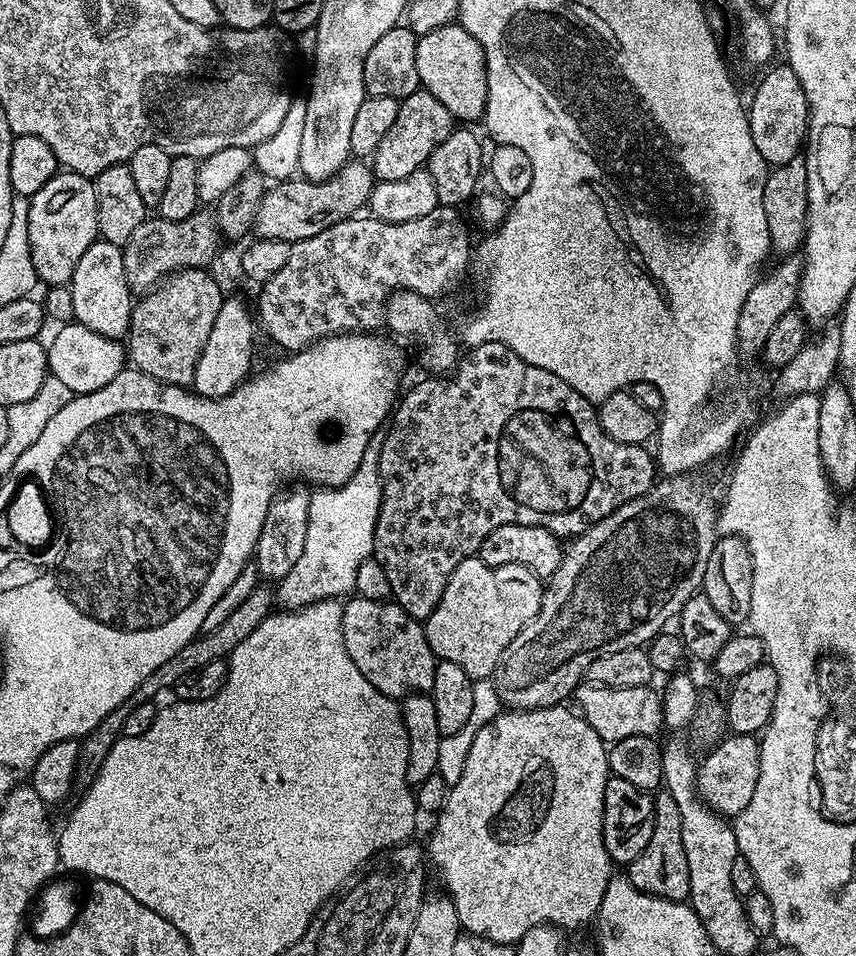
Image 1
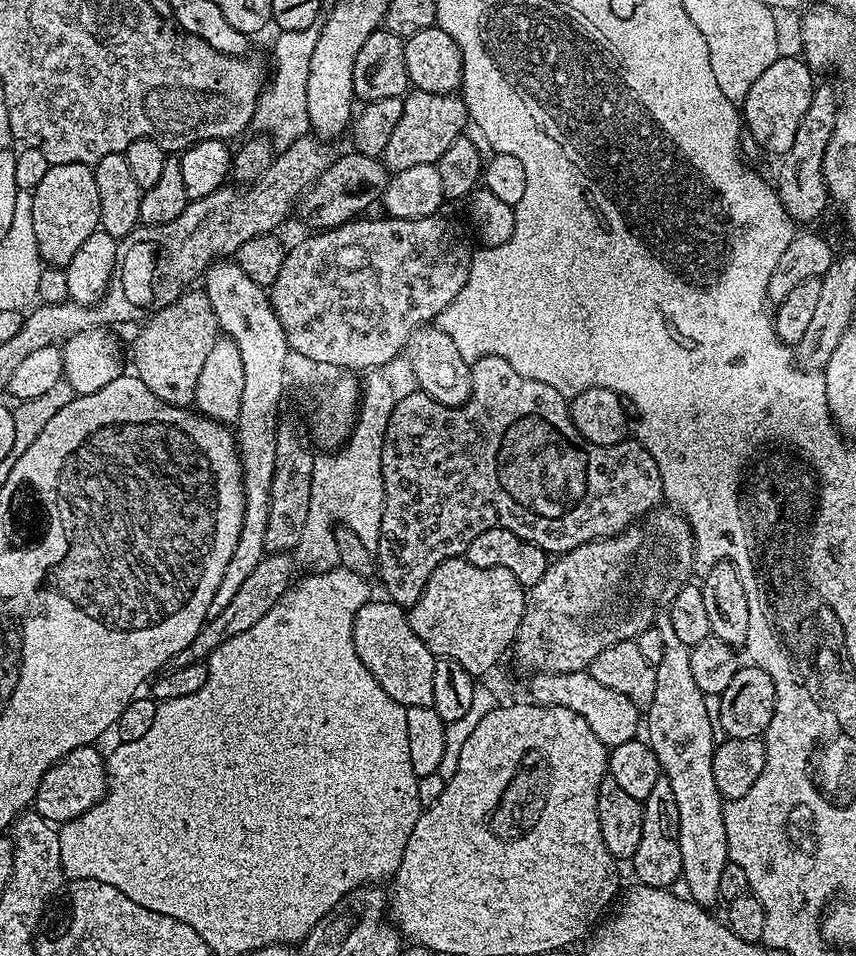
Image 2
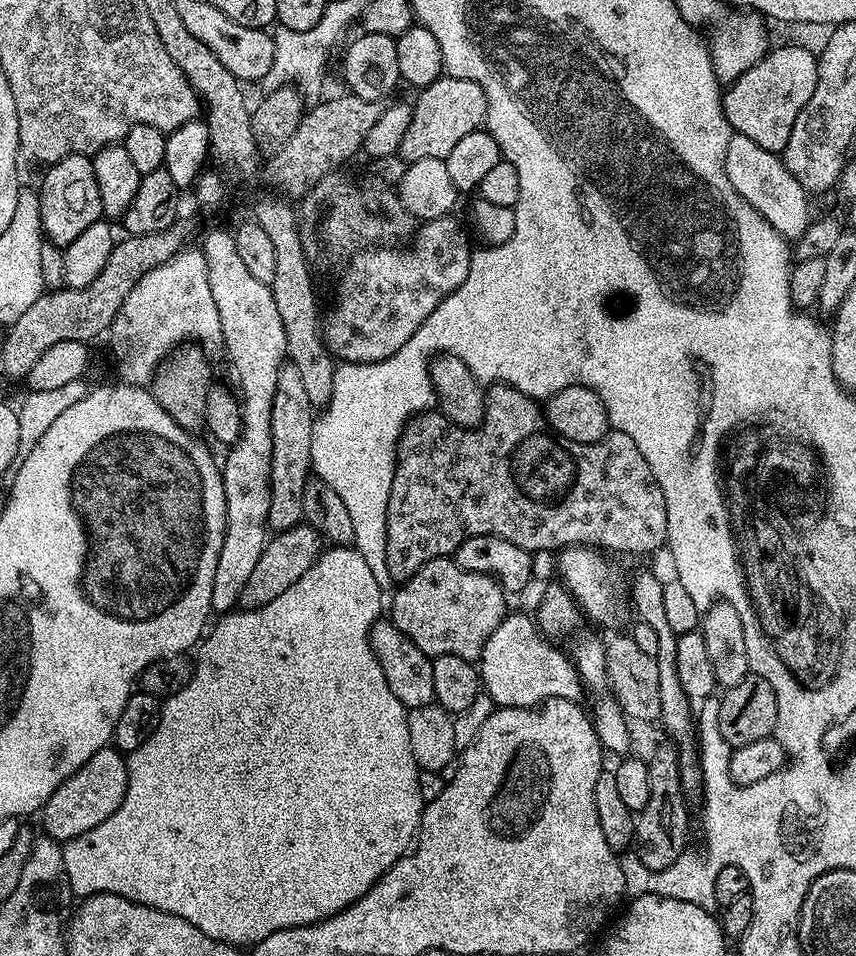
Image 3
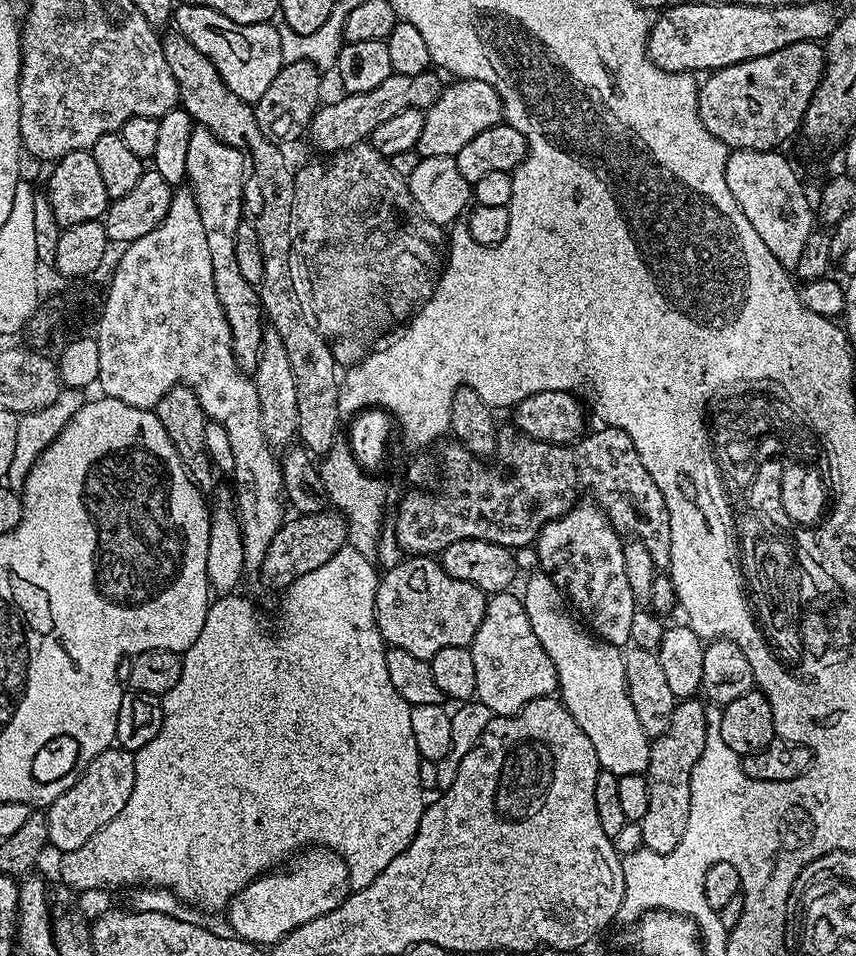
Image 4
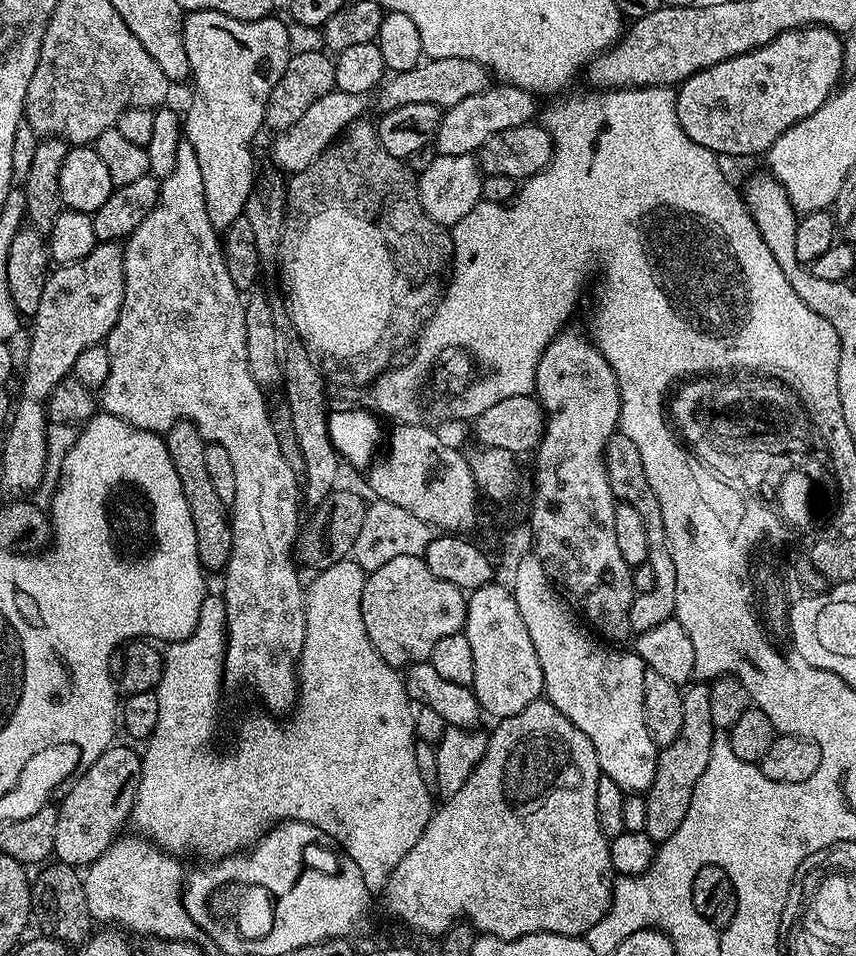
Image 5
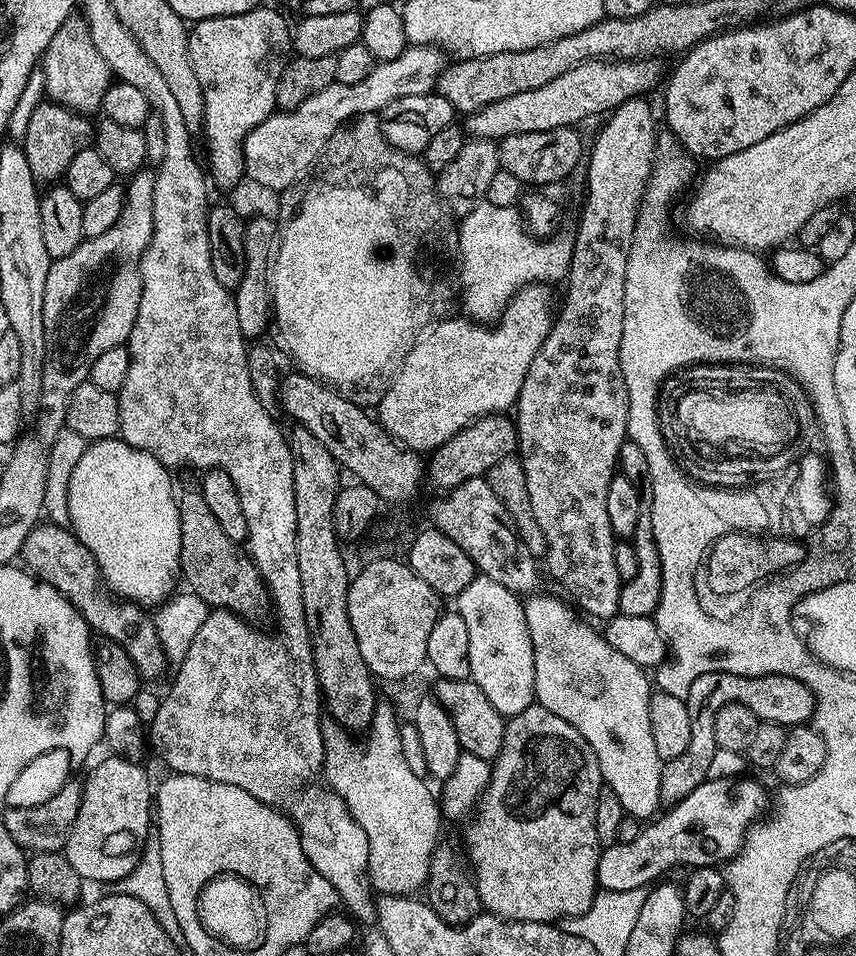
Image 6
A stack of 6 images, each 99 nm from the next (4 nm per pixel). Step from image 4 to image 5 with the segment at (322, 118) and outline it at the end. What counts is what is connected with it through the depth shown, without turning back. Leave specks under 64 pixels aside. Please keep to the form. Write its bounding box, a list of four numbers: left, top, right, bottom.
[375,58,490,113]

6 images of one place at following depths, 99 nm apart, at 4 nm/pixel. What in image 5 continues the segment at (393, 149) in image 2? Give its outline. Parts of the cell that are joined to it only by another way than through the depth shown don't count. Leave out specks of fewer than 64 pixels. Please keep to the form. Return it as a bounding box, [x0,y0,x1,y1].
[434,82,537,156]

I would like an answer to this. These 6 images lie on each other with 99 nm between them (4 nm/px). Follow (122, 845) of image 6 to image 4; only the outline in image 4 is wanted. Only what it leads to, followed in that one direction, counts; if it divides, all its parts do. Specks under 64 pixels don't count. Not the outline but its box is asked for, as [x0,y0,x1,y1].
[47,746,135,854]

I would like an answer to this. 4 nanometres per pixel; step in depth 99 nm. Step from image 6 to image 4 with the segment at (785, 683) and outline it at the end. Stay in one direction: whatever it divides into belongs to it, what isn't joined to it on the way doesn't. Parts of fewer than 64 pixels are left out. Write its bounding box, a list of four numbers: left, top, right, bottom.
[638,698,709,854]

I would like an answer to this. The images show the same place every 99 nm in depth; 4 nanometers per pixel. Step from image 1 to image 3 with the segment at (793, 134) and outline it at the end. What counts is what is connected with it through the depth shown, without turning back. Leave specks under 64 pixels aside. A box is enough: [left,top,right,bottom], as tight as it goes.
[723,44,818,153]

